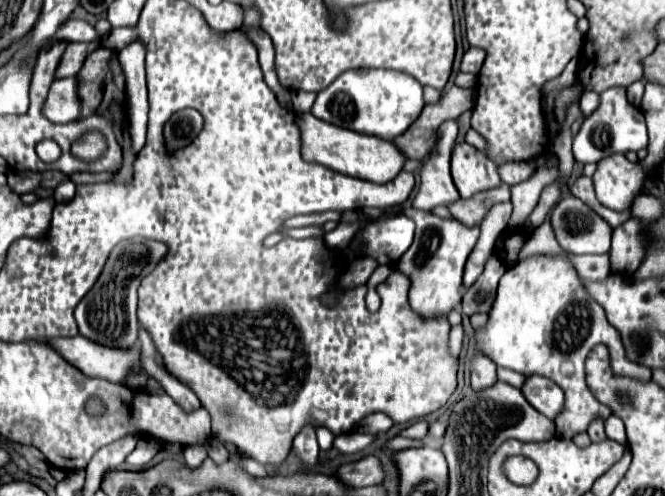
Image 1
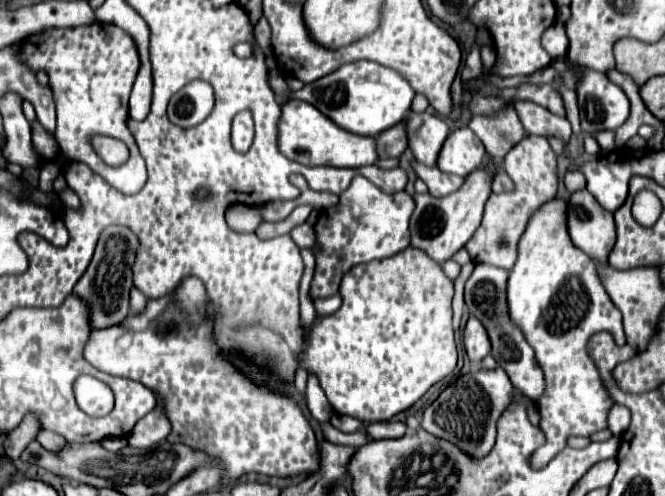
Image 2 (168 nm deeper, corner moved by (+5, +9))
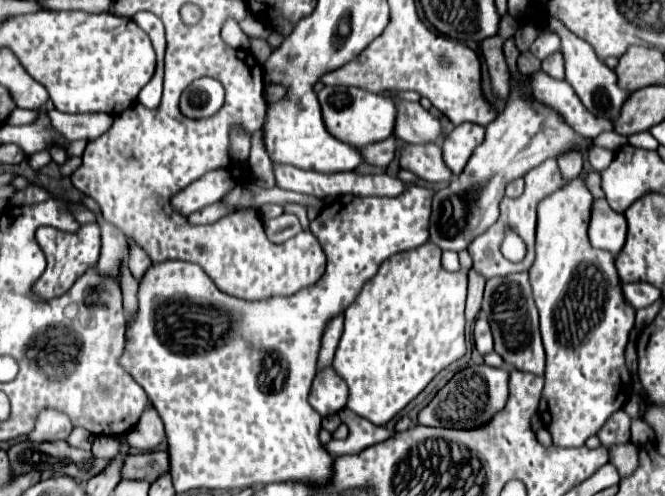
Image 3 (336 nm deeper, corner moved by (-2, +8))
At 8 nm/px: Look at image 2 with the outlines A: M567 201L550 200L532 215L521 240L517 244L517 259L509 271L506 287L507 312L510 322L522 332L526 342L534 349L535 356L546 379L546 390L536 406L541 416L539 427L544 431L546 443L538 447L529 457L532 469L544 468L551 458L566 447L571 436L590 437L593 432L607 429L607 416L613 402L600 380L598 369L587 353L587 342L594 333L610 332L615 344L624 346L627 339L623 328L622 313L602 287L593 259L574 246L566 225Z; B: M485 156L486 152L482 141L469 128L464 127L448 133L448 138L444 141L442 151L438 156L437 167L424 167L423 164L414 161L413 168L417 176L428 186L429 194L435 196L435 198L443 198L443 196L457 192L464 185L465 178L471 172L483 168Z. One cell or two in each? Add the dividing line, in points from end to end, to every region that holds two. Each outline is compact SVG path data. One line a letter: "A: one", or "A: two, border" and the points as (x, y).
A: one
B: two, border (437, 167), (446, 173), (460, 175), (464, 179)

